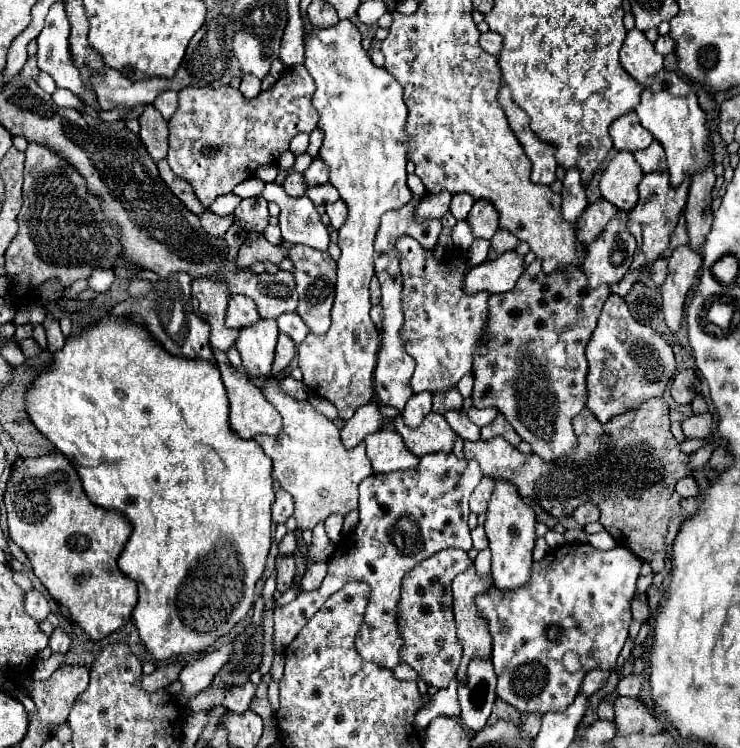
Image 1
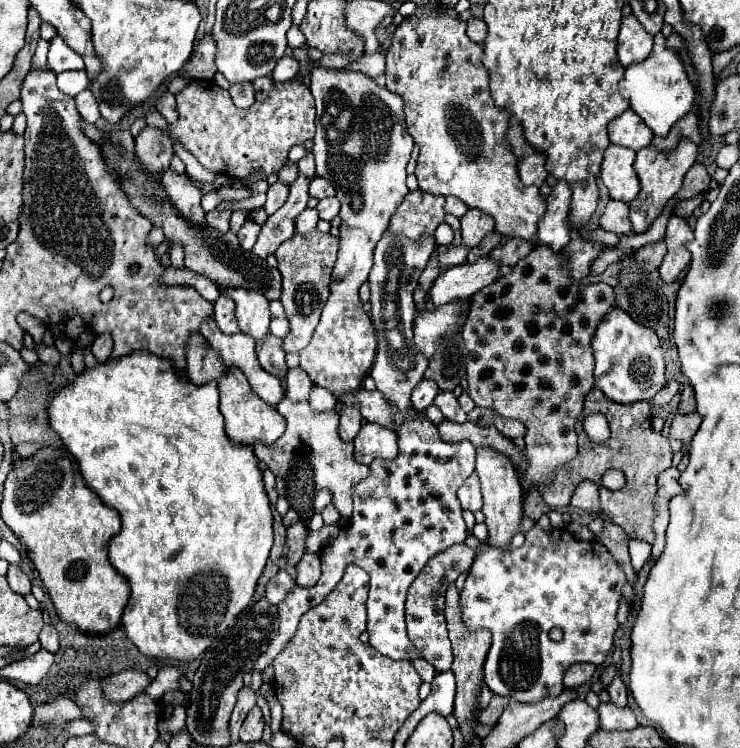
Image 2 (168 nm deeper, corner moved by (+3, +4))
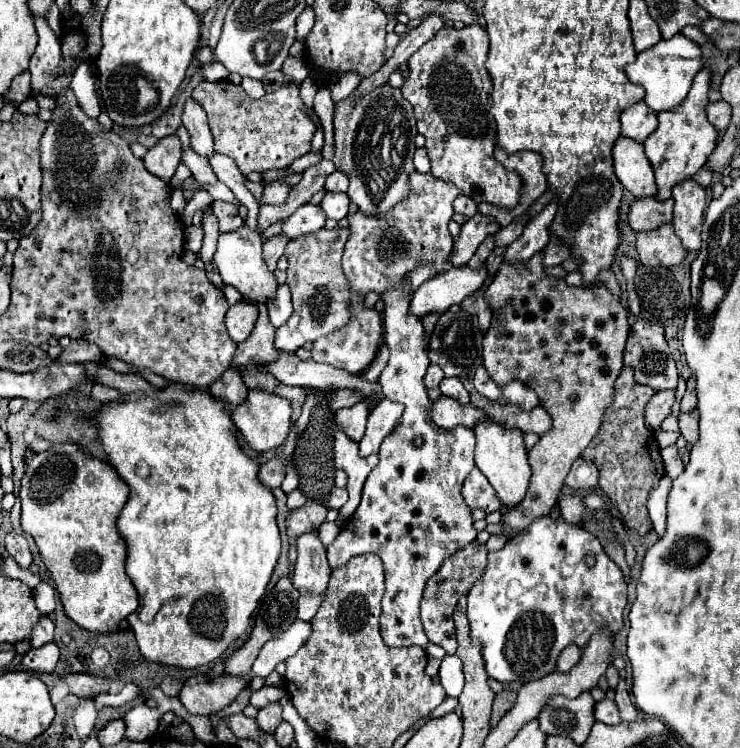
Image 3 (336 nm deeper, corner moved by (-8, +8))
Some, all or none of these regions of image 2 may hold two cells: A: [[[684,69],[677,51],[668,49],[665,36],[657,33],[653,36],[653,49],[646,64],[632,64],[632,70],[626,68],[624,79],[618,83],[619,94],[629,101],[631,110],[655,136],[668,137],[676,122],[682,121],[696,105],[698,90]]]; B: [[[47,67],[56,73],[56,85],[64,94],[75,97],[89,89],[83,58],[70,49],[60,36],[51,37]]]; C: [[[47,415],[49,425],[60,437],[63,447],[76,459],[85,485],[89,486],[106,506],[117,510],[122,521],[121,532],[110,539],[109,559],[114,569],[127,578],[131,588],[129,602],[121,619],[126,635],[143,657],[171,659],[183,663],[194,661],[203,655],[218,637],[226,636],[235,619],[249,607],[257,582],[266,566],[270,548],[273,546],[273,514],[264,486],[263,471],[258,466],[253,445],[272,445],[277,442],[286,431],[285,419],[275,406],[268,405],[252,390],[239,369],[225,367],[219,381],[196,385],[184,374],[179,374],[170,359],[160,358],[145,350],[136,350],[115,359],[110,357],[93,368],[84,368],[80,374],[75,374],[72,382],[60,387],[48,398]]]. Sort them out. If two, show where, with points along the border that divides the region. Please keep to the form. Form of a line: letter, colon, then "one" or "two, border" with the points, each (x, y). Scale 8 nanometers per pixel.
A: one
B: two, border (84, 70), (60, 71), (56, 75)
C: two, border (217, 381), (218, 408), (224, 420), (225, 433), (233, 442), (252, 445)

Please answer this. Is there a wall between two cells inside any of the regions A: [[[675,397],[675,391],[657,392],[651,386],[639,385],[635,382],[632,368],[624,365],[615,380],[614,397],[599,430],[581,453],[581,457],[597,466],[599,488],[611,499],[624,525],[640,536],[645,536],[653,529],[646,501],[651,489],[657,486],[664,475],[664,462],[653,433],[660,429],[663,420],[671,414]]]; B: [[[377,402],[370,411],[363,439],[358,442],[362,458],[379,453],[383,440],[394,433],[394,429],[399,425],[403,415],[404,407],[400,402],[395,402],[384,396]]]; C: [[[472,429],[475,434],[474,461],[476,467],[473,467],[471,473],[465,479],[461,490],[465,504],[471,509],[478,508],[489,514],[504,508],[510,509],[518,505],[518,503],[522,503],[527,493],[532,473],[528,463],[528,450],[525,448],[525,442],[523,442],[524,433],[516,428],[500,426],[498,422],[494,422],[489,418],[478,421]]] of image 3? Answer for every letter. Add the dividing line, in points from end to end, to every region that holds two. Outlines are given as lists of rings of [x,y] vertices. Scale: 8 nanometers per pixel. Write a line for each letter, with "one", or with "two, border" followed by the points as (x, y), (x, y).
A: two, border (656, 391), (646, 402), (644, 410), (644, 422), (653, 431)
B: one
C: two, border (476, 466), (495, 491), (504, 507)

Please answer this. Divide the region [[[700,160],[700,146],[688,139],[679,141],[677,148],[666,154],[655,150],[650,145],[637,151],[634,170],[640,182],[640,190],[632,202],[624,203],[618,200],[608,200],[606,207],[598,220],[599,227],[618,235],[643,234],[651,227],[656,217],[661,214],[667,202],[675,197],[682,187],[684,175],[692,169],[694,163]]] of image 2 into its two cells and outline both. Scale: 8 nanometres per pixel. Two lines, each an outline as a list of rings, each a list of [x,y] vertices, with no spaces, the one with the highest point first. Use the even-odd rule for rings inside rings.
[[[688,139],[679,141],[677,148],[669,154],[655,150],[650,145],[637,151],[634,170],[640,182],[640,190],[637,197],[629,202],[629,218],[634,234],[647,233],[647,230],[651,227],[655,218],[661,214],[667,202],[675,197],[680,187],[682,187],[684,175],[699,160],[700,146],[693,144]]]
[[[608,200],[606,207],[598,220],[599,227],[618,235],[629,235],[633,233],[629,218],[629,203],[618,200]]]

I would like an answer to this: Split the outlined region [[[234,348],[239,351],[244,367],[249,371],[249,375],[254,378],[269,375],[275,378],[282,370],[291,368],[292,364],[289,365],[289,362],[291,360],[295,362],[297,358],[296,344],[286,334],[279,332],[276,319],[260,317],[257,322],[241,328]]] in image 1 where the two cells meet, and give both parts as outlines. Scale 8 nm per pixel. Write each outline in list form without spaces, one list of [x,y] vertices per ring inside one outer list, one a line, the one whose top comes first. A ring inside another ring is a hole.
[[[262,317],[240,329],[234,348],[239,351],[250,376],[256,378],[272,375],[271,367],[279,334],[276,319]]]
[[[280,333],[275,349],[275,359],[271,367],[272,376],[275,378],[282,370],[291,368],[292,364],[289,365],[289,362],[291,362],[291,360],[295,362],[296,358],[296,344],[294,344],[286,334]]]

